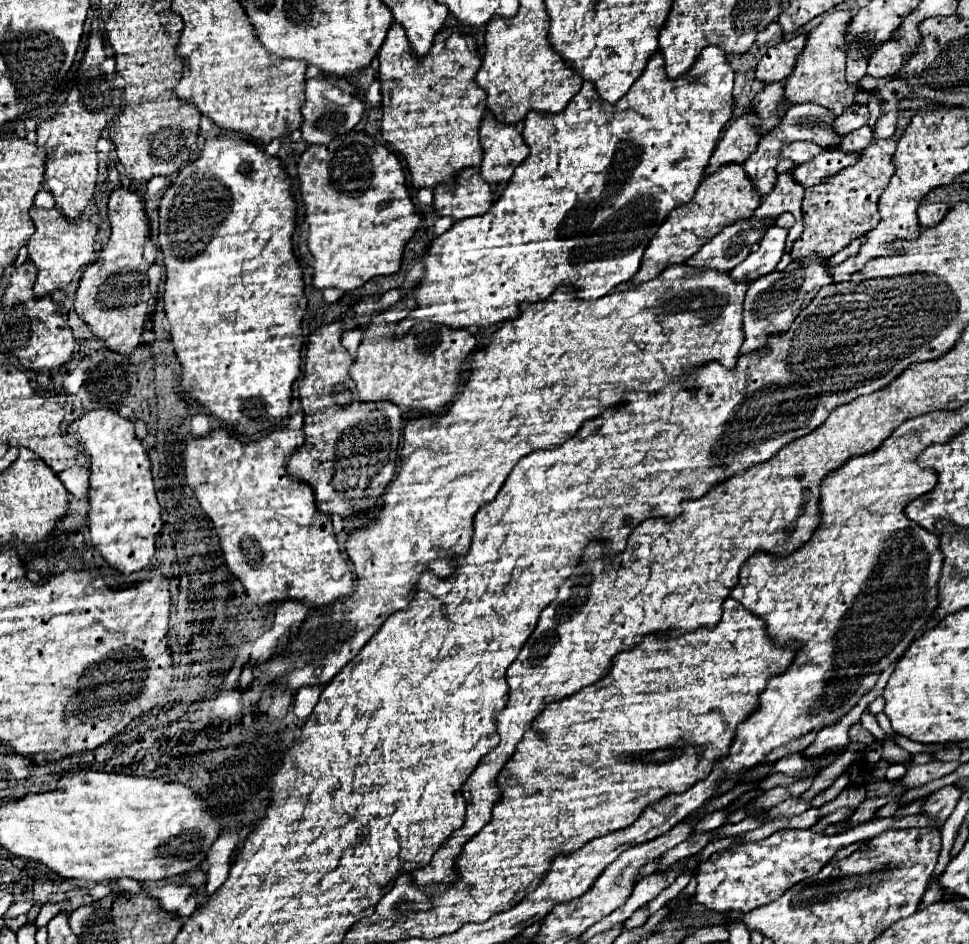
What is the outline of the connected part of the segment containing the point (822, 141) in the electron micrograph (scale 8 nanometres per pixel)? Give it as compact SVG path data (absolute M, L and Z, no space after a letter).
M803 102L803 104L793 104L787 108L785 116L781 118L781 122L769 130L765 136L761 136L759 144L757 144L757 150L745 160L745 170L747 174L751 176L757 192L761 196L769 194L777 182L777 172L775 172L775 166L779 162L779 150L783 150L783 146L795 142L795 140L813 140L817 142L819 146L823 148L831 148L831 146L839 146L841 142L841 136L835 134L835 128L833 128L833 122L835 122L835 116L825 108L825 106L819 106L819 104L809 104L809 102Z

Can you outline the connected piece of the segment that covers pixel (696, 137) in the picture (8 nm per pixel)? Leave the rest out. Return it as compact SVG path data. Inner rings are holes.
M707 46L701 52L699 62L695 62L689 68L689 72L685 72L677 80L667 78L663 56L655 52L649 58L643 74L631 86L631 90L615 104L607 104L607 102L599 100L593 84L583 82L579 94L575 98L571 98L571 102L567 104L567 108L561 114L539 114L539 112L531 110L527 114L527 118L523 120L523 140L531 150L529 156L525 158L523 164L519 164L515 168L509 186L503 190L501 198L497 202L493 202L489 212L485 212L483 216L473 216L473 218L465 218L465 220L455 222L445 234L437 236L431 242L431 246L427 248L427 254L423 258L423 278L421 278L419 286L415 286L415 290L413 290L413 298L417 302L417 308L413 308L407 318L403 318L401 322L395 324L395 338L403 338L403 334L417 322L435 322L435 324L443 324L449 328L467 328L467 326L489 328L489 326L495 326L499 322L505 322L505 320L519 316L519 304L521 302L537 302L537 300L549 298L557 290L557 286L561 286L561 284L573 284L573 286L577 286L577 290L583 292L585 300L595 300L595 298L609 294L621 282L631 280L633 274L639 270L643 252L645 252L647 244L651 242L651 238L655 236L659 224L667 218L667 214L673 208L687 204L687 200L693 198L701 178L705 176L705 166L709 164L709 158L711 158L711 154L713 154L713 150L721 138L721 132L731 118L731 108L733 108L731 88L733 88L733 70L731 70L723 50L719 50L717 46Z

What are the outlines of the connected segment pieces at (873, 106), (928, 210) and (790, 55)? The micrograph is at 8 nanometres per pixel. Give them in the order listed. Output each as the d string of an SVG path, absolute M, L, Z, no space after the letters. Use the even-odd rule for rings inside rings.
M871 92L871 98L869 98L869 104L867 106L869 106L869 112L871 112L867 124L873 128L875 122L879 120L879 116L881 116L881 106L883 106L883 100L881 100L879 92Z
M921 204L917 210L919 224L921 226L935 226L937 222L941 222L945 212L947 212L947 204Z
M797 34L791 40L781 40L779 44L771 46L767 54L757 64L757 80L763 82L781 82L785 80L795 66L795 58L803 52L807 42L807 34Z

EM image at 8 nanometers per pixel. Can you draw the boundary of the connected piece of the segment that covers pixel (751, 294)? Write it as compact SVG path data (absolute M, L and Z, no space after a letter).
M827 260L823 262L791 262L783 272L773 270L763 278L757 278L749 284L743 304L743 332L745 342L741 346L741 354L757 350L765 344L765 336L773 332L785 332L795 316L813 300L817 290L825 284L831 284L831 274Z

